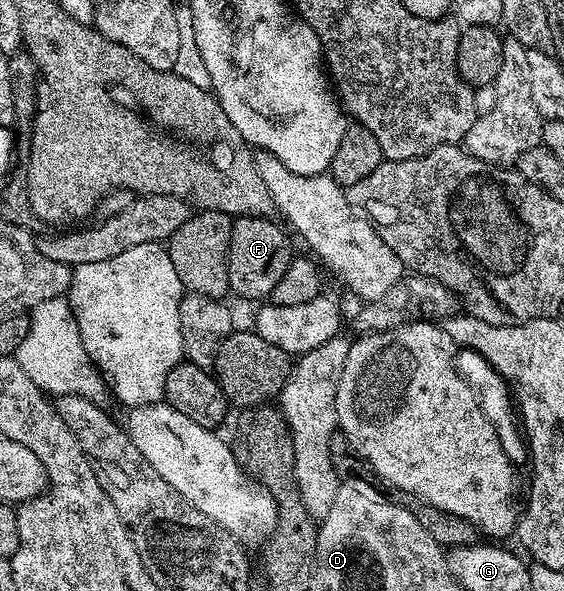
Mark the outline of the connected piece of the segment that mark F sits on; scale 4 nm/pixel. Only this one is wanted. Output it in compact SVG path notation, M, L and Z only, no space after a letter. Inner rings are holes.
M241 216L234 221L229 241L229 288L234 295L268 299L275 284L279 284L283 277L283 272L287 272L295 250L289 247L290 235L286 227L280 221L273 220L269 216Z

